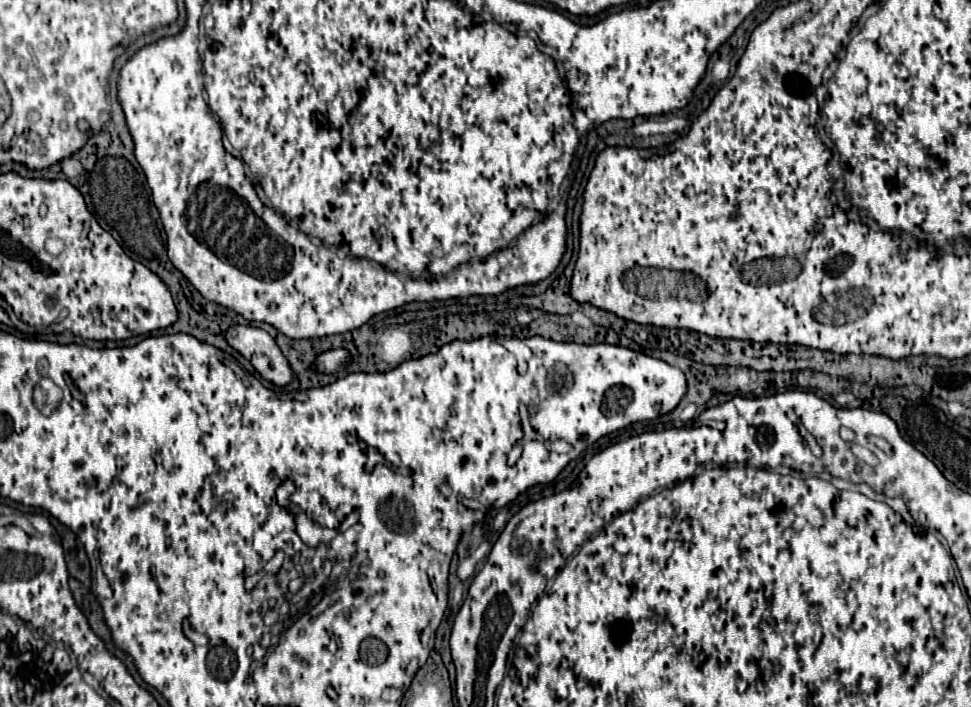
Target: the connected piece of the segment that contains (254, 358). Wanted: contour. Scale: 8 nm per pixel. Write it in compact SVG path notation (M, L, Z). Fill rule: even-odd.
M232 326L226 340L234 350L252 362L264 380L276 386L286 386L294 378L288 360L268 332L254 326Z

